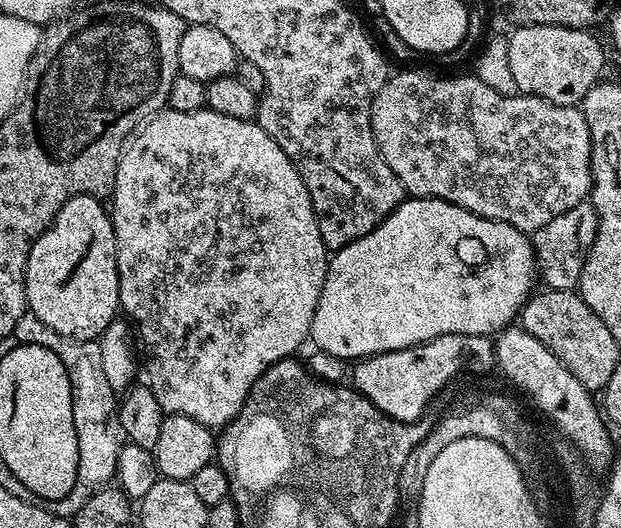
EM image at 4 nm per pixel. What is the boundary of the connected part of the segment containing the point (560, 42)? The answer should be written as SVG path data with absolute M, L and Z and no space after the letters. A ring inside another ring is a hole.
M529 23L515 28L513 35L507 36L510 45L510 69L514 72L517 92L534 97L542 97L554 105L575 107L583 104L586 93L594 84L601 82L604 71L604 47L592 36L591 30L583 27L555 27Z

